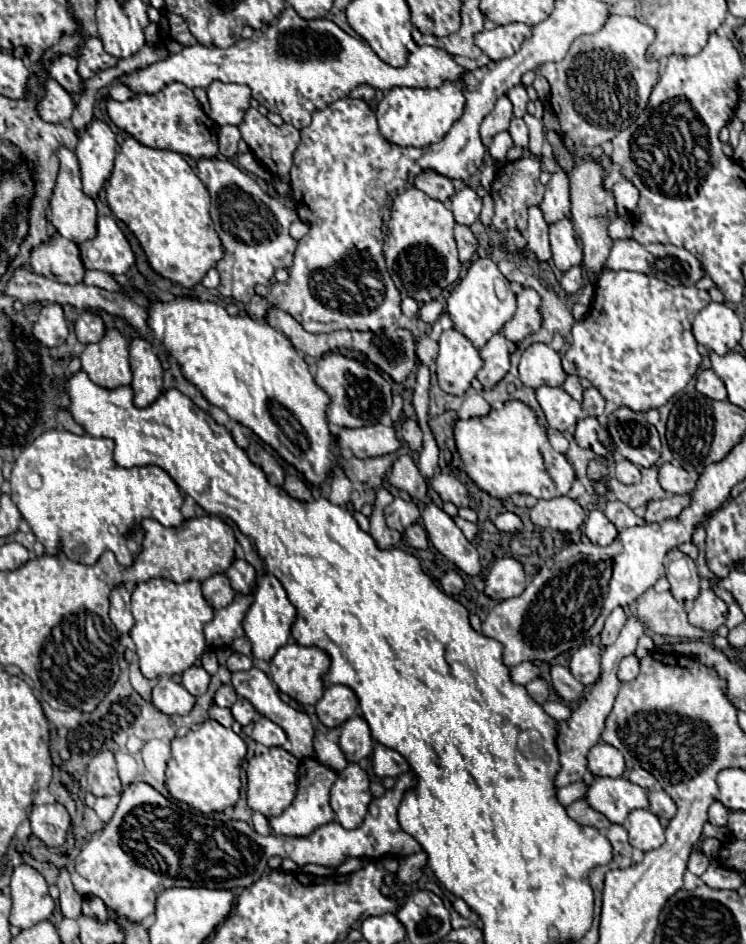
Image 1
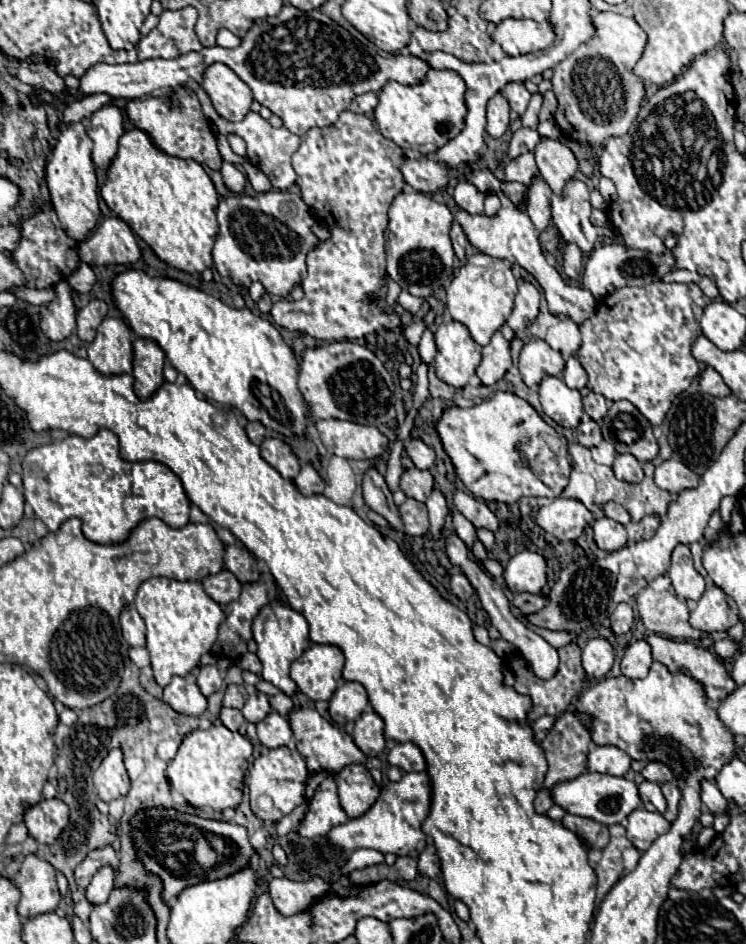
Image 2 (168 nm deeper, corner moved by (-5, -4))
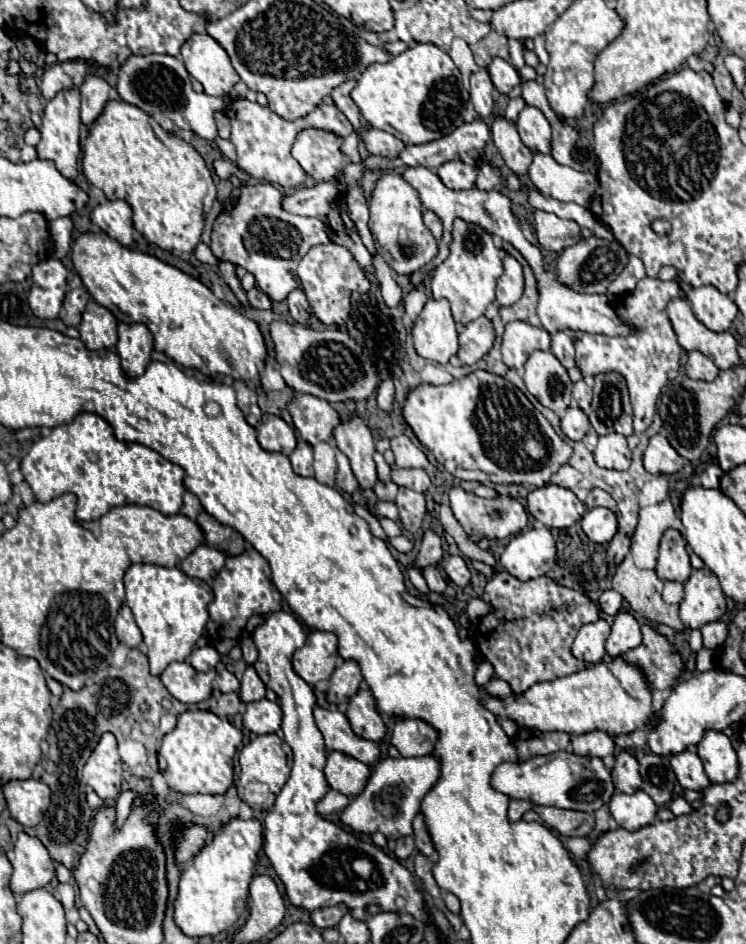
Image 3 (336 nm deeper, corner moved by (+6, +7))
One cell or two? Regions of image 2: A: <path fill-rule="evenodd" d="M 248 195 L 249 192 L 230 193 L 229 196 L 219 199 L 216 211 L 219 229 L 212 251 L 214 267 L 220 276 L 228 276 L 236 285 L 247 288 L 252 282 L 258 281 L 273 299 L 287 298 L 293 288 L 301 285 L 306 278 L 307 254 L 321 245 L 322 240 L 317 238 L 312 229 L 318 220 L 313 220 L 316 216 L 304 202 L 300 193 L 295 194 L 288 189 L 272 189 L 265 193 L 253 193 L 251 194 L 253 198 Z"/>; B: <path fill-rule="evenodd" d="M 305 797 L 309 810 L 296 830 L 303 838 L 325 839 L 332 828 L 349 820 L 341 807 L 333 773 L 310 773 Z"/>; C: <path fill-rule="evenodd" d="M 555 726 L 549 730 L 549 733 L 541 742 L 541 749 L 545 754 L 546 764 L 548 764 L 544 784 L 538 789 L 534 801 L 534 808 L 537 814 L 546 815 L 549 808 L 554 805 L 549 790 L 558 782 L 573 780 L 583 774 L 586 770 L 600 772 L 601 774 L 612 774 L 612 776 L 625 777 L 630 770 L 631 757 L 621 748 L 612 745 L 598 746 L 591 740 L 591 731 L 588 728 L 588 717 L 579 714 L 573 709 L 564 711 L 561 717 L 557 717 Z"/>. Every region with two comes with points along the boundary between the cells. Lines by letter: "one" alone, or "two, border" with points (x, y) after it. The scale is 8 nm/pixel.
A: one
B: one
C: two, border (592, 743), (586, 753), (587, 769)

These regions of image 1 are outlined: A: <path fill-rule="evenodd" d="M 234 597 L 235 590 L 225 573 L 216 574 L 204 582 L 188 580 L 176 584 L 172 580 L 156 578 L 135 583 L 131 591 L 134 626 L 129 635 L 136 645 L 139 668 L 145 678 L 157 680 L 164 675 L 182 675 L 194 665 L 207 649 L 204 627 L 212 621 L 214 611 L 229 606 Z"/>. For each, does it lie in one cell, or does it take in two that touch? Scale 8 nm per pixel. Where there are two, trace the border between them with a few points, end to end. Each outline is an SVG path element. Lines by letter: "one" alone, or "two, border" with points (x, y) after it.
A: two, border (201, 582), (202, 595), (214, 610)

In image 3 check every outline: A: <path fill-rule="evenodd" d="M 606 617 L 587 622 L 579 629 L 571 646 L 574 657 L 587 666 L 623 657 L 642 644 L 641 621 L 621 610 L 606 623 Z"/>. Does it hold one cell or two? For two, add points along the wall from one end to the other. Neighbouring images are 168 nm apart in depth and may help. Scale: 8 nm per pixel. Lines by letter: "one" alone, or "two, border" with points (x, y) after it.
A: two, border (611, 623), (609, 634), (604, 643), (607, 656)

